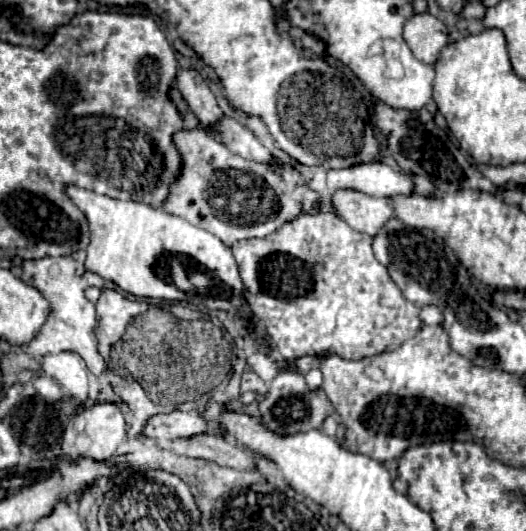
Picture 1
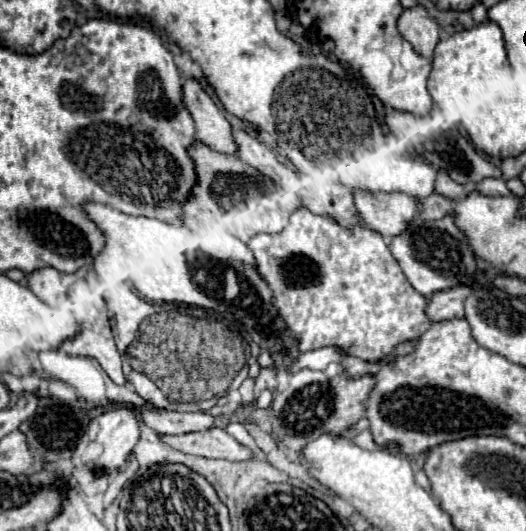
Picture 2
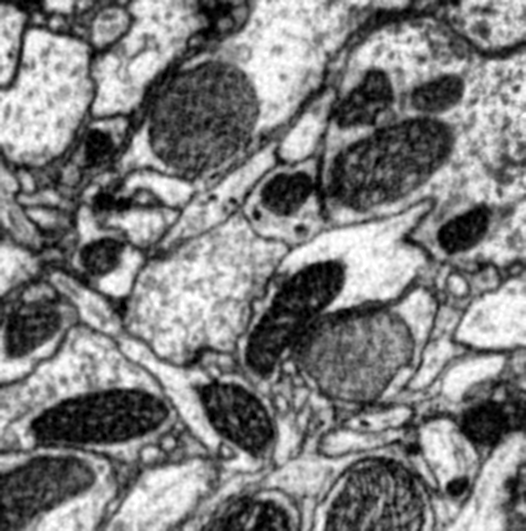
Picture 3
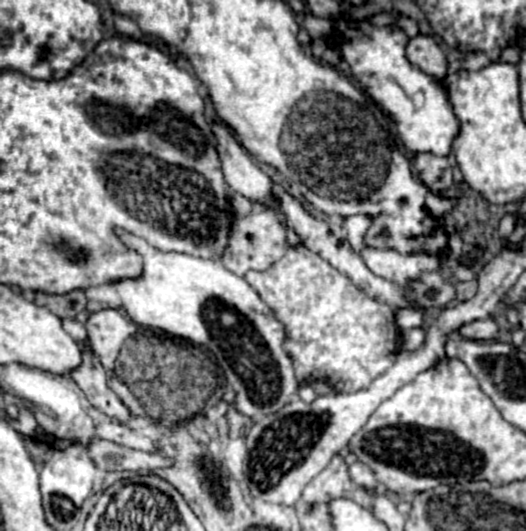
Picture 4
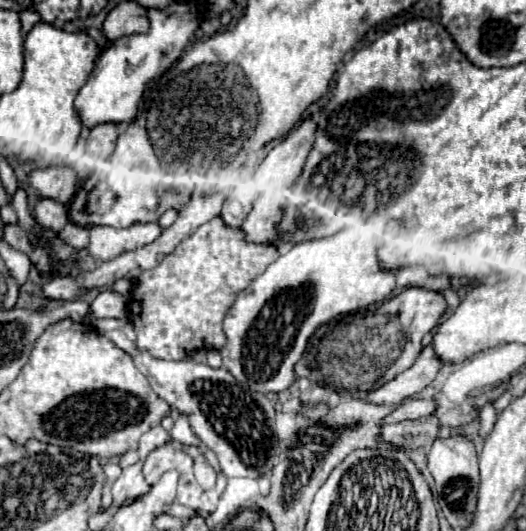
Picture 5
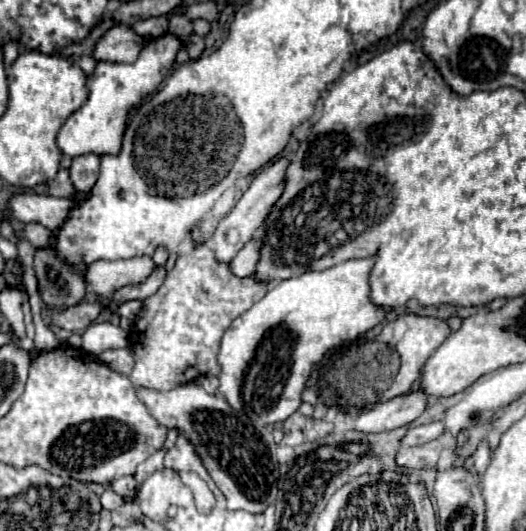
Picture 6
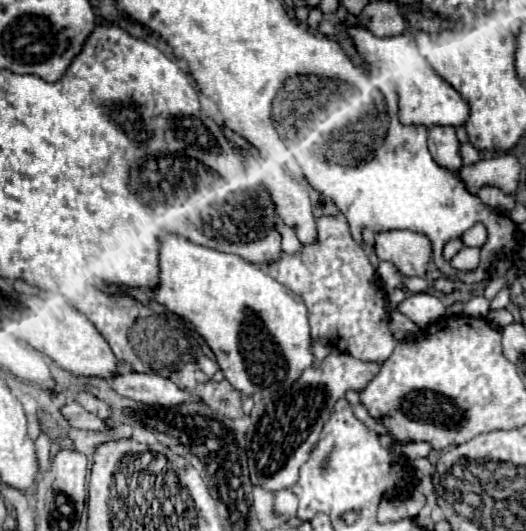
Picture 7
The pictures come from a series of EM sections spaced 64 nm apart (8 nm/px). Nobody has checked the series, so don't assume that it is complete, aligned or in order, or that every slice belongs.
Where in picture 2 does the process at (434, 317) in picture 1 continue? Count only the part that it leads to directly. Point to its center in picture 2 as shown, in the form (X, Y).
(450, 304)

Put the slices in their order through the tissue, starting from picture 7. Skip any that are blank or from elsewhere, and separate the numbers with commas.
7, 6, 5, 4, 3, 2, 1

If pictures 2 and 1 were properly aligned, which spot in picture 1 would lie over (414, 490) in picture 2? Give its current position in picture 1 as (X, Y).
(393, 497)

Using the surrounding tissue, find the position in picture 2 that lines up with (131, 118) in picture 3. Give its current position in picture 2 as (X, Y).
(395, 118)

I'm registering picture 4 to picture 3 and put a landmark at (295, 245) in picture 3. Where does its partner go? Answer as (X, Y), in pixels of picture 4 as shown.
(236, 271)

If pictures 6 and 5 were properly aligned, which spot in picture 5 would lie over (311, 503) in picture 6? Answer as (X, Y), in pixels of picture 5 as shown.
(311, 476)

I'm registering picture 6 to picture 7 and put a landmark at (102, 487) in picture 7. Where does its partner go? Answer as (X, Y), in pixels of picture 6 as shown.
(424, 514)

